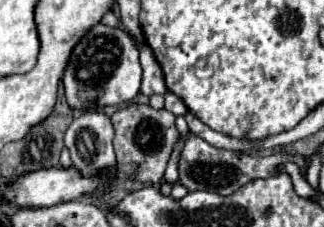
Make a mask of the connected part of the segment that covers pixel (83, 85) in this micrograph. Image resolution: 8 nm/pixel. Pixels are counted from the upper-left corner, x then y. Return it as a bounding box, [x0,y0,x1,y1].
[62,24,142,110]

